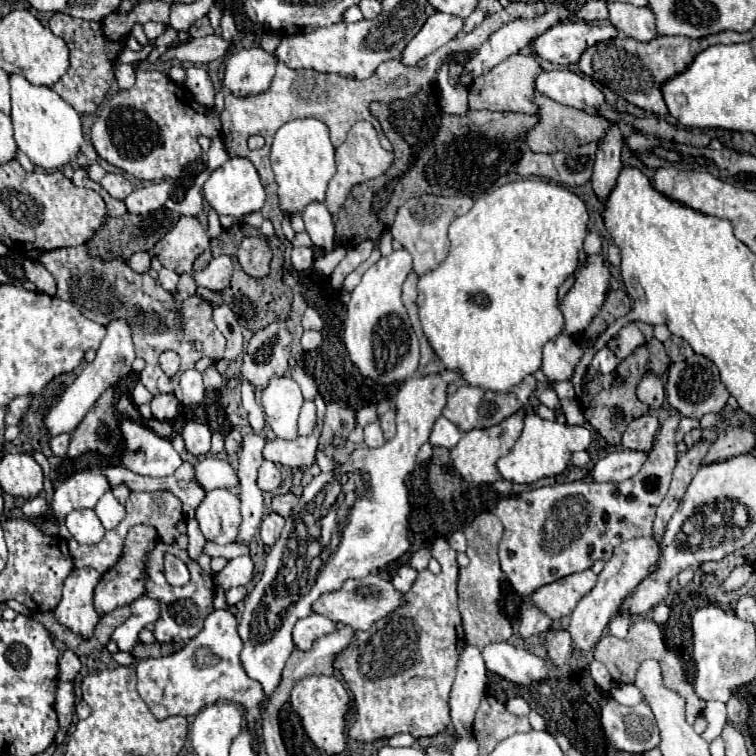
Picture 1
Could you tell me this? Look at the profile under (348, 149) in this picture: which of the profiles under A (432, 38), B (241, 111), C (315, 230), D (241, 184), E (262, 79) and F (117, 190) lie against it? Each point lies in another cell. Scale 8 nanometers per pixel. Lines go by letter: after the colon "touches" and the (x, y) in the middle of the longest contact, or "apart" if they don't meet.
A: apart
B: touches (373, 127)
C: touches (327, 207)
D: apart
E: apart
F: apart

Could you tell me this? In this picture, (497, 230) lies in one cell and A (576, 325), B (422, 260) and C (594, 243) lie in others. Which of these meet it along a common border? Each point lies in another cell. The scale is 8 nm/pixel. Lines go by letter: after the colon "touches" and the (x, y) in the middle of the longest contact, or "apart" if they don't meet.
A: touches (562, 315)
B: touches (449, 242)
C: touches (583, 240)

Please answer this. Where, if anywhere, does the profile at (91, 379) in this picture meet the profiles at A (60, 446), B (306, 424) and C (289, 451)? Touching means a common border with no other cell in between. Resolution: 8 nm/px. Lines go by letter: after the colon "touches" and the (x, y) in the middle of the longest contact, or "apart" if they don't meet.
A: touches (58, 433)
B: apart
C: apart

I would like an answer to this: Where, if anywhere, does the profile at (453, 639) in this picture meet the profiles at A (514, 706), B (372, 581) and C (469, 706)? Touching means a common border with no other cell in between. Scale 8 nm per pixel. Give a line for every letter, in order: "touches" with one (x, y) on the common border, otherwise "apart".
A: apart
B: touches (383, 616)
C: touches (452, 685)

